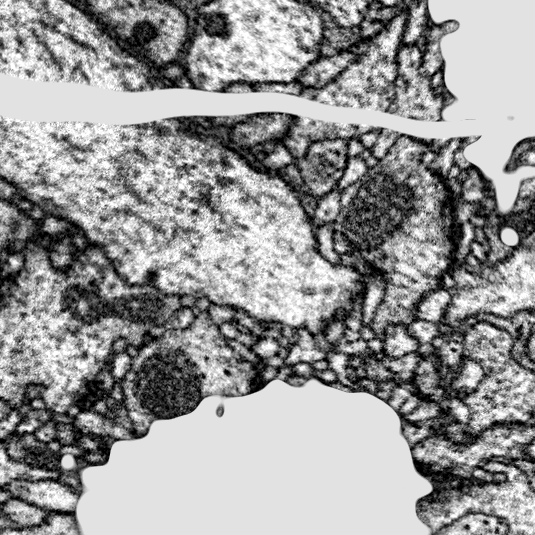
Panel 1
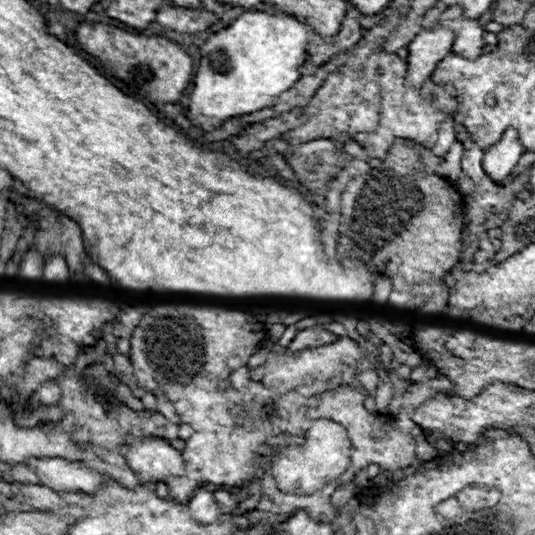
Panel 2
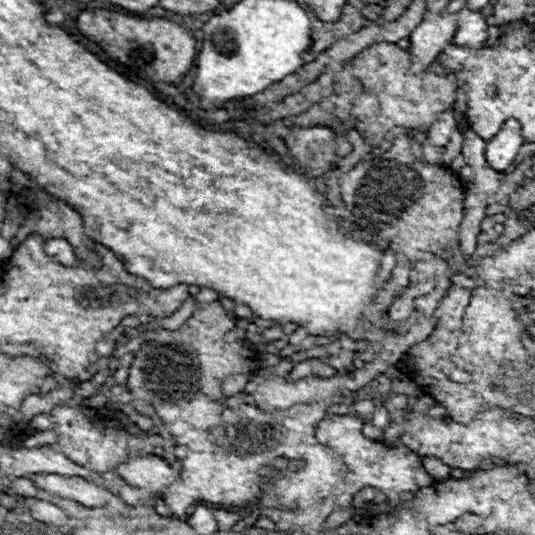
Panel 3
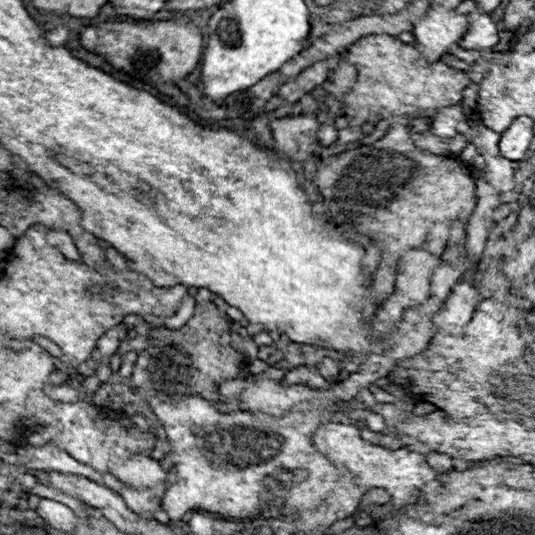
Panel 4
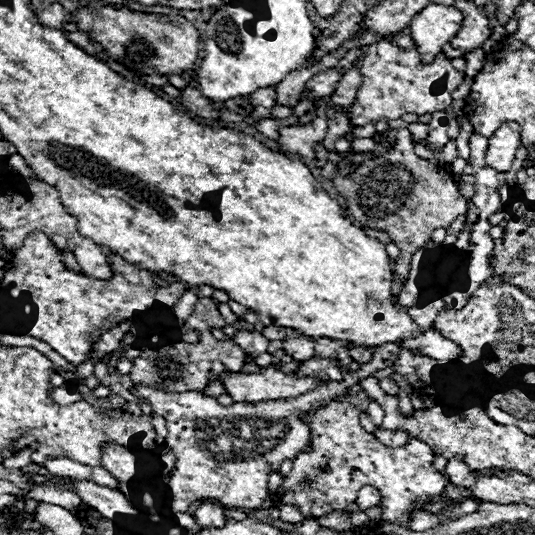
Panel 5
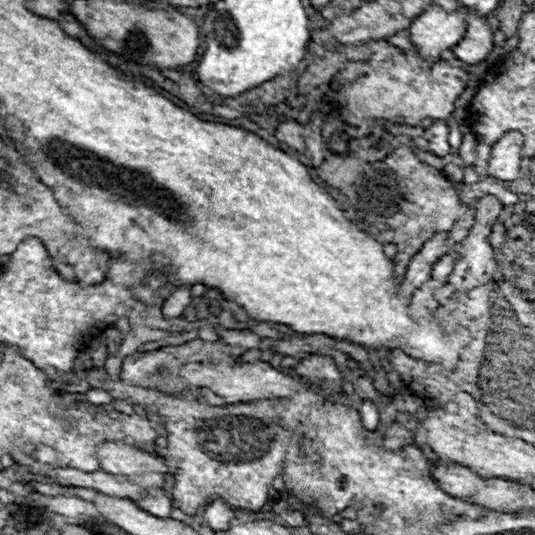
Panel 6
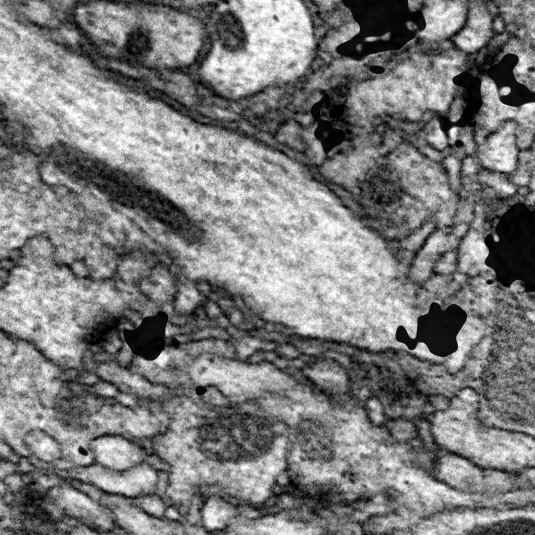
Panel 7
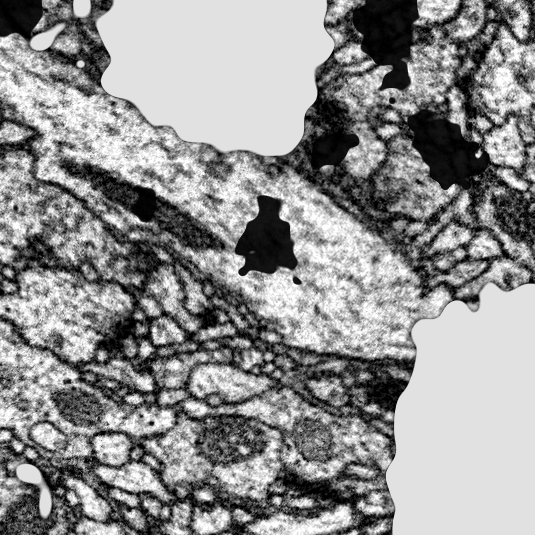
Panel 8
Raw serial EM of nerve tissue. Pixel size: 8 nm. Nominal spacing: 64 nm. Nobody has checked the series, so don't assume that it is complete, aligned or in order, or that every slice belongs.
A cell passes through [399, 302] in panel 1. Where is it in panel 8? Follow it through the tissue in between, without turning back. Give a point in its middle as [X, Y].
[421, 181]

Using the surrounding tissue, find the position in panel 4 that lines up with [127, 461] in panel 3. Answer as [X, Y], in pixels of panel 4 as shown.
[127, 463]

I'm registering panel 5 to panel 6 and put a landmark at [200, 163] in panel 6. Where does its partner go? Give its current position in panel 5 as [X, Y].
[192, 166]

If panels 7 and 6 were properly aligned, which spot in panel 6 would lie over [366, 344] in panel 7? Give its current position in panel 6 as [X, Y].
[363, 341]

